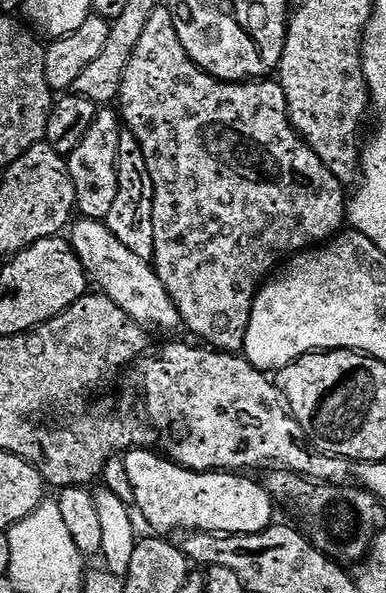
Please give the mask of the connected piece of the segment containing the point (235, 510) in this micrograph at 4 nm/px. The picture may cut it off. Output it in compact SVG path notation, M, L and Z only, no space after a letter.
M132 451L124 455L124 464L126 465L126 474L130 476L130 485L134 485L134 507L140 515L153 527L151 529L156 533L168 533L164 531L180 531L179 533L191 533L193 531L214 531L226 535L256 535L260 531L264 531L270 526L273 526L274 519L272 519L272 503L274 504L274 496L263 482L255 483L252 479L244 479L243 474L240 473L221 473L218 471L209 471L201 473L198 471L188 471L172 462L171 459L165 457L163 454L151 455L148 451Z

